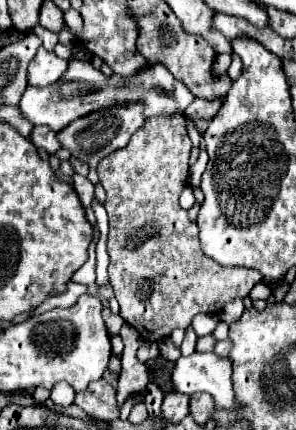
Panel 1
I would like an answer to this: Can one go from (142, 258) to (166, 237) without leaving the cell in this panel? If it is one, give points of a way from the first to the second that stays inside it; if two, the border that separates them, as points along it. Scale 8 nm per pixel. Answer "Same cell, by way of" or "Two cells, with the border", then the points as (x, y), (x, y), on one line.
Same cell, by way of (152, 246)

